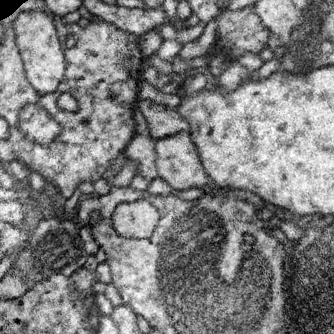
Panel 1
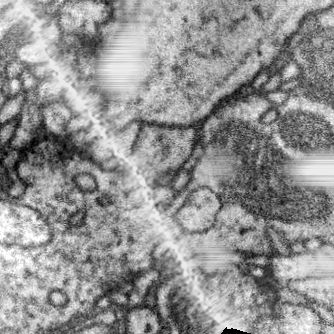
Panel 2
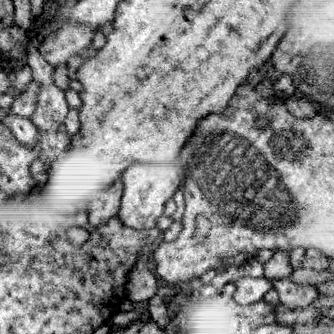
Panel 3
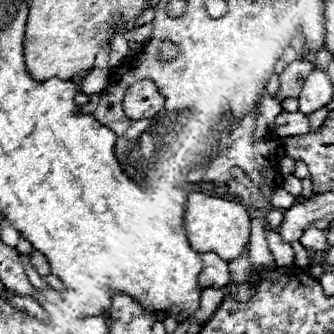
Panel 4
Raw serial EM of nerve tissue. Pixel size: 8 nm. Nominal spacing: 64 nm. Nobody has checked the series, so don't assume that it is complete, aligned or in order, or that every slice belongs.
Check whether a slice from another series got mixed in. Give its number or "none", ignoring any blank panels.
none

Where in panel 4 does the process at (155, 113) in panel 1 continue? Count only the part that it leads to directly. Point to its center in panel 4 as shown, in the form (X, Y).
(215, 274)

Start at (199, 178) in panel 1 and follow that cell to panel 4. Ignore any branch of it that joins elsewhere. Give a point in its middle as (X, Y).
(213, 223)

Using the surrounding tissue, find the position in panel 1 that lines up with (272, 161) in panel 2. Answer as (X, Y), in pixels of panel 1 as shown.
(211, 261)

